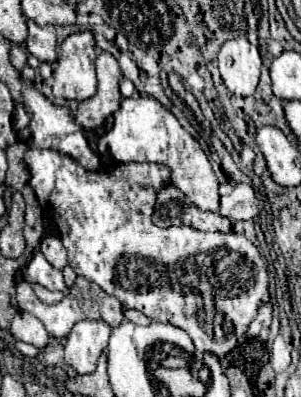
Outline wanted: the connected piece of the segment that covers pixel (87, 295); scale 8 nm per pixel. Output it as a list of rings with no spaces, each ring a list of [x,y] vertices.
[[[82,277],[76,279],[76,283],[70,287],[68,295],[66,295],[60,303],[56,303],[56,305],[47,305],[38,301],[38,297],[34,295],[32,287],[30,287],[26,281],[22,281],[22,283],[16,285],[16,301],[18,301],[20,311],[26,311],[26,313],[32,313],[34,317],[38,317],[38,319],[42,321],[42,325],[46,327],[46,331],[48,331],[52,337],[58,337],[58,339],[64,339],[64,337],[72,331],[74,323],[84,321],[84,319],[90,319],[90,321],[102,319],[102,321],[106,321],[110,327],[116,327],[116,325],[124,319],[120,301],[114,299],[112,295],[108,295],[106,291],[102,291],[96,283],[92,283],[92,281],[88,281],[88,279],[82,279]]]

